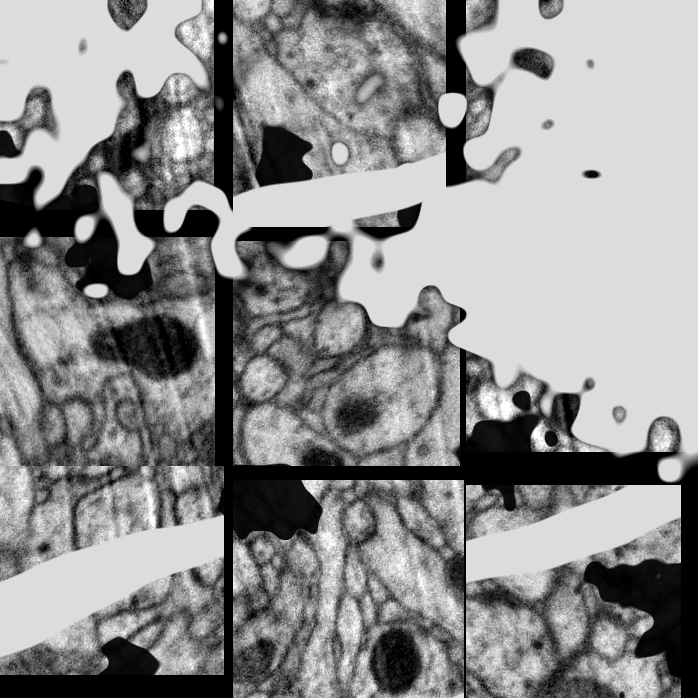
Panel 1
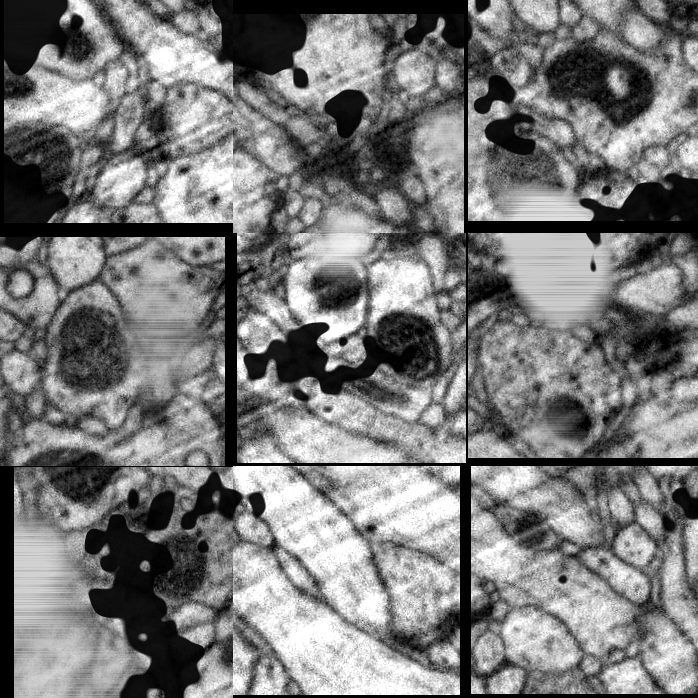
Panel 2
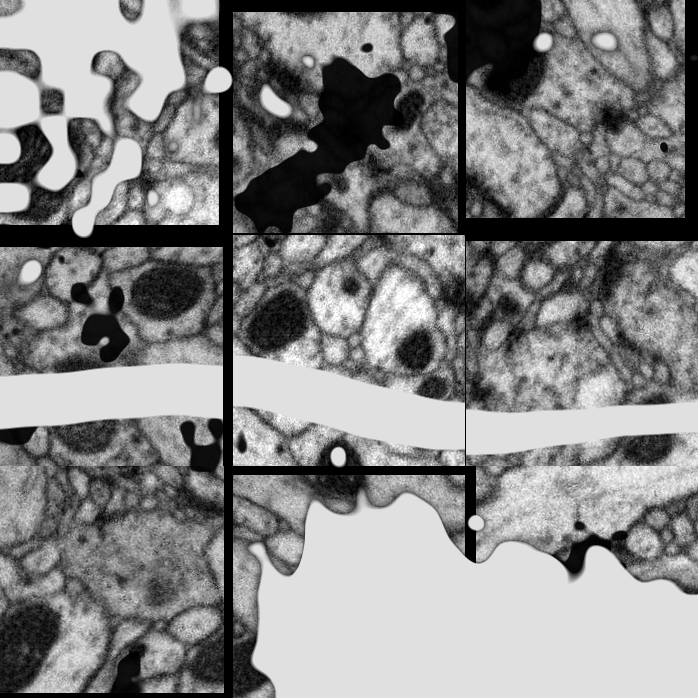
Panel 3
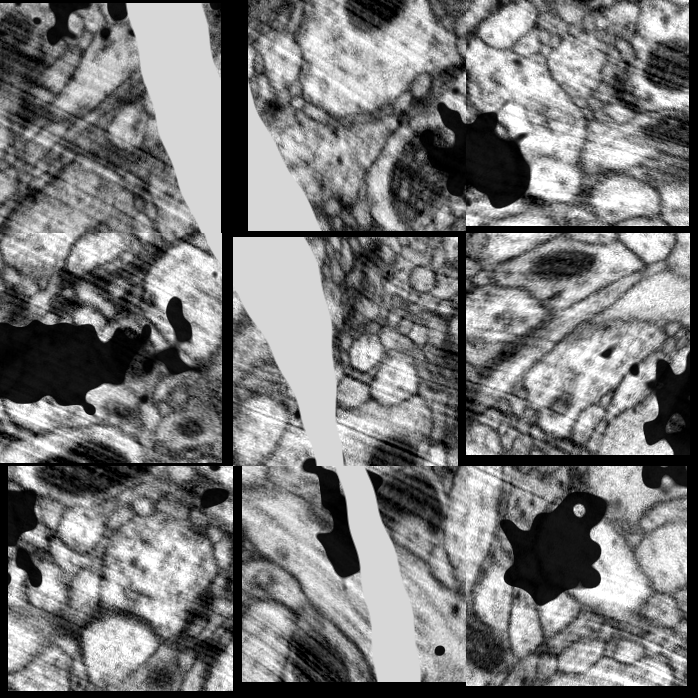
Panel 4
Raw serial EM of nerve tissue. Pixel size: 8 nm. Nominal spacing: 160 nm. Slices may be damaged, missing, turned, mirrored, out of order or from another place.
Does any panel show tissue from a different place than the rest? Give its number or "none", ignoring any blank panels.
none

